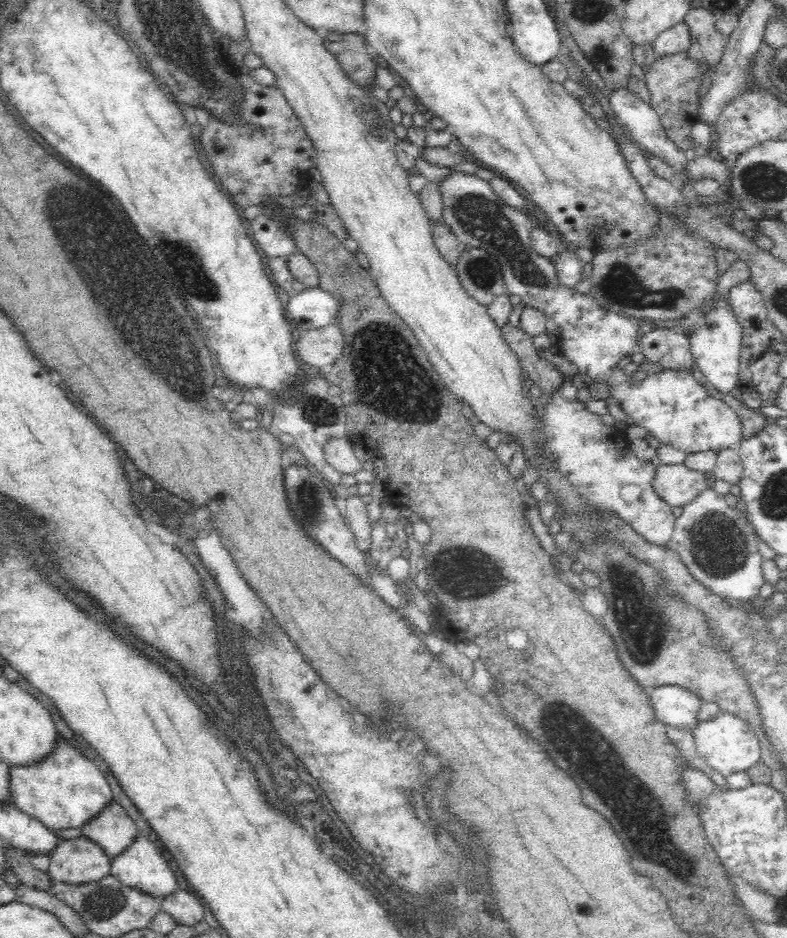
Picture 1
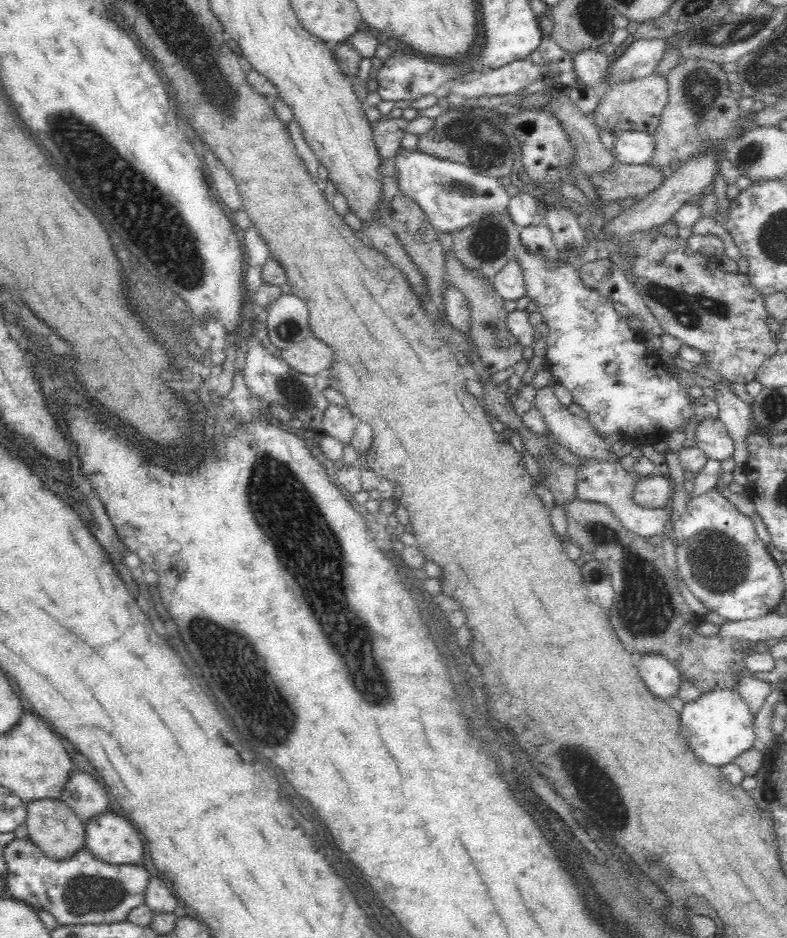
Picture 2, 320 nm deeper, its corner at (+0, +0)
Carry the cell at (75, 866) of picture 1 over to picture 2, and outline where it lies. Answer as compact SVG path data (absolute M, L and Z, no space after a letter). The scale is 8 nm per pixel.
M60 799L36 800L25 804L27 809L24 826L28 831L28 838L37 844L48 858L66 860L74 855L78 848L84 846L85 825L83 820Z

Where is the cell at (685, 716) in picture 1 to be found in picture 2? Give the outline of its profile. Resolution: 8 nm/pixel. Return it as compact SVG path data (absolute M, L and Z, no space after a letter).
M648 654L635 655L635 667L646 683L648 690L658 698L667 700L676 696L680 684L680 671L665 656Z

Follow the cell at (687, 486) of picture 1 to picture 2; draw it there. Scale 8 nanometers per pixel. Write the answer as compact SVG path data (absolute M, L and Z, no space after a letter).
M659 473L640 478L633 488L633 499L642 508L669 506L672 482L669 476Z

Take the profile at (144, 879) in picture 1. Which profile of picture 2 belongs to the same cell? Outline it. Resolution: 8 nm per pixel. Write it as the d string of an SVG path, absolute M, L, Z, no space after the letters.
M108 810L84 821L84 846L96 859L116 864L143 864L142 840L123 815Z

